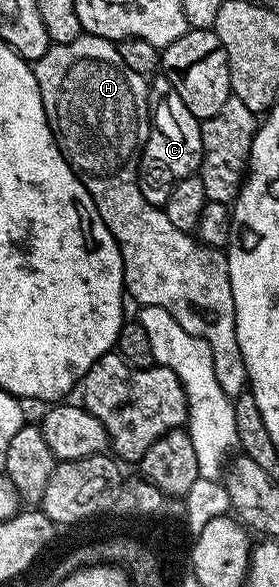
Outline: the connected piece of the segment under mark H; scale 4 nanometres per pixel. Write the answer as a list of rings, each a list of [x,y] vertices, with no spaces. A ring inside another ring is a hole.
[[[87,35],[74,39],[74,43],[49,44],[46,55],[34,62],[34,72],[38,79],[38,91],[42,95],[42,107],[46,111],[56,146],[62,151],[66,163],[70,163],[78,175],[82,187],[86,187],[90,199],[94,199],[94,207],[98,207],[102,223],[106,223],[110,235],[118,243],[127,296],[131,300],[133,297],[137,306],[153,305],[170,311],[182,331],[190,331],[190,335],[202,338],[210,347],[214,376],[219,386],[228,397],[235,399],[245,392],[248,372],[246,363],[242,363],[242,351],[238,351],[228,254],[210,245],[200,244],[192,233],[178,231],[178,227],[166,219],[163,208],[148,202],[140,190],[140,155],[152,129],[149,78],[138,75],[138,71],[130,71],[130,67],[122,63],[117,42]]]

